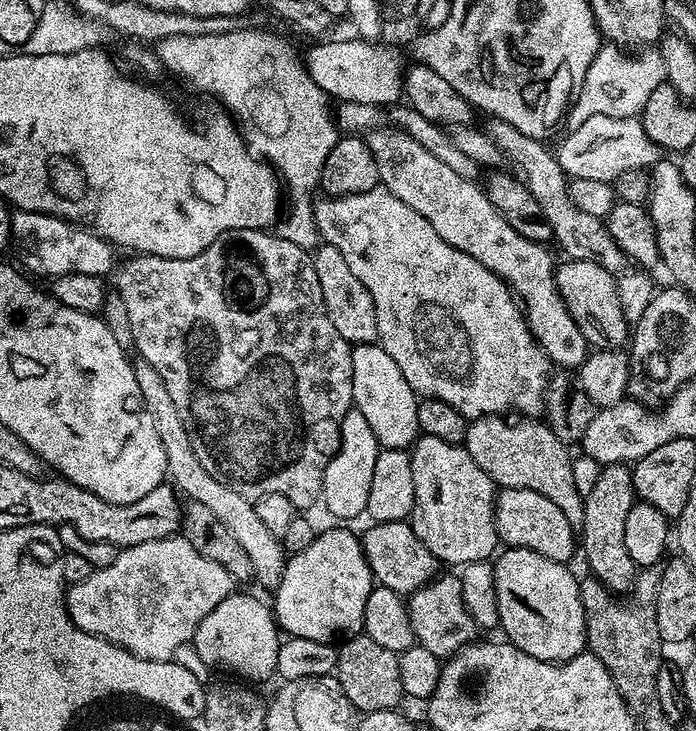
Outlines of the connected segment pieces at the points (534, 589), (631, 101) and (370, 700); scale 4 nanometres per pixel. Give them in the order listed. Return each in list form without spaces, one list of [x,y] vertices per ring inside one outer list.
[[[505,547],[503,551],[495,557],[492,569],[495,572],[495,590],[498,598],[499,631],[508,635],[505,636],[507,643],[530,654],[530,658],[545,660],[547,664],[562,664],[580,655],[585,651],[588,639],[578,576],[571,572],[568,564],[554,562],[534,550]]]
[[[616,46],[601,47],[594,62],[590,62],[590,70],[586,70],[586,78],[580,83],[570,105],[567,123],[575,126],[586,122],[586,118],[595,116],[612,116],[615,120],[627,116],[639,117],[650,94],[658,85],[665,83],[665,80],[663,59],[659,51],[640,50],[629,54]]]
[[[363,634],[350,636],[339,645],[334,675],[340,681],[346,698],[350,698],[357,713],[363,714],[396,708],[399,705],[399,700],[405,699],[402,690],[402,670],[400,669],[399,655],[386,650],[386,646],[374,642],[374,638],[369,636]]]

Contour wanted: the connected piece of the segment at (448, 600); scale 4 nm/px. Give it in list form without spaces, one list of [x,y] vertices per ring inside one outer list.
[[[437,575],[430,583],[423,584],[417,592],[407,597],[406,603],[410,626],[416,635],[416,643],[430,650],[430,654],[447,658],[477,639],[476,623],[460,593],[459,575]]]

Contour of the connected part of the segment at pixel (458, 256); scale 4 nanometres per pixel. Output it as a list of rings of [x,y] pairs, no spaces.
[[[378,186],[374,190],[362,194],[323,199],[317,199],[314,204],[319,239],[323,243],[334,246],[334,250],[339,250],[342,258],[346,258],[346,263],[350,266],[352,273],[358,277],[358,282],[362,282],[362,286],[366,286],[366,290],[370,290],[370,298],[374,298],[374,310],[378,318],[378,334],[380,335],[378,343],[381,348],[386,350],[386,354],[390,354],[390,358],[394,358],[398,370],[402,370],[406,382],[410,382],[417,397],[446,402],[449,406],[454,406],[454,410],[458,410],[469,421],[477,420],[479,416],[497,414],[519,414],[524,418],[536,418],[545,411],[546,389],[550,384],[548,375],[554,371],[554,365],[540,348],[540,343],[532,337],[521,301],[516,299],[512,289],[508,287],[503,278],[495,276],[490,269],[482,266],[482,262],[470,258],[470,254],[462,254],[462,250],[450,246],[450,242],[438,238],[438,230],[434,230],[434,226],[430,226],[430,222],[426,218],[422,218],[422,214],[418,214],[418,210],[414,210],[414,206],[406,206],[406,202],[402,202],[402,198],[398,198],[383,186]]]

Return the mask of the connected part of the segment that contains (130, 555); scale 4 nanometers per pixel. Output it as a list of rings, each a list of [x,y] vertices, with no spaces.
[[[182,534],[158,538],[154,542],[142,542],[142,546],[121,548],[110,566],[93,570],[86,582],[71,585],[66,592],[68,616],[79,628],[95,636],[101,636],[111,644],[147,660],[170,660],[178,646],[189,643],[198,630],[202,618],[228,596],[233,595],[232,575],[218,562],[202,558],[194,546]]]

